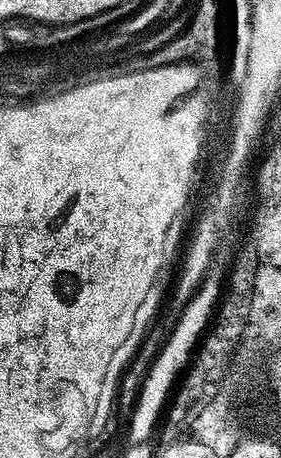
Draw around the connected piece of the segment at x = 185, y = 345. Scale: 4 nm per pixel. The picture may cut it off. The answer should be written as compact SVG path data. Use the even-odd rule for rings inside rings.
M202 305L193 311L189 311L189 313L180 314L180 322L170 333L165 345L162 347L145 377L131 419L127 421L127 438L144 440L154 434L155 423L157 419L158 421L160 420L162 411L170 398L178 377L190 364L200 339L212 322L214 312L215 309L213 307Z

